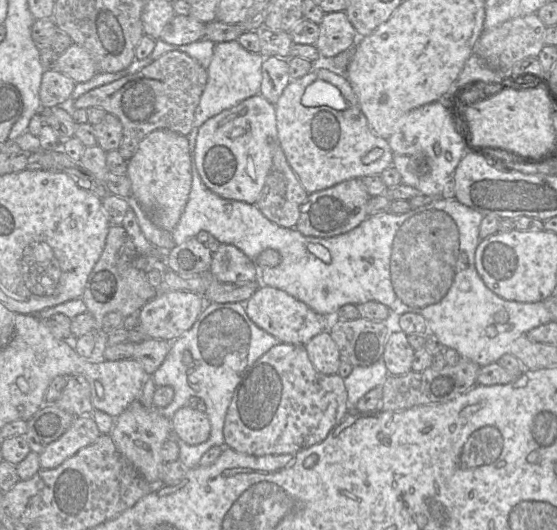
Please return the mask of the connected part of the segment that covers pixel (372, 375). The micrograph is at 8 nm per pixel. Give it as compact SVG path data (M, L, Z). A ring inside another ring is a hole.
M381 358L370 366L353 367L352 372L344 379L348 394L349 411L371 389L382 386L388 377L388 370Z

